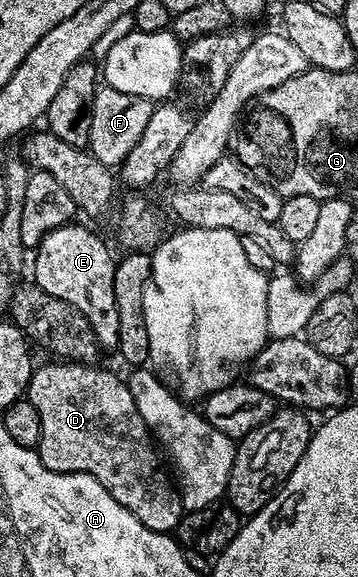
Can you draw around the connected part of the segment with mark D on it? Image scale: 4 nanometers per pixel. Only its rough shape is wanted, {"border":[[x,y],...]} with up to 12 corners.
{"border":[[36,368],[38,453],[155,534],[184,502],[123,377]]}

